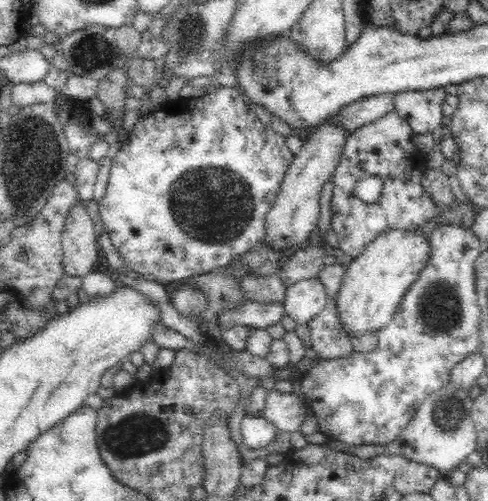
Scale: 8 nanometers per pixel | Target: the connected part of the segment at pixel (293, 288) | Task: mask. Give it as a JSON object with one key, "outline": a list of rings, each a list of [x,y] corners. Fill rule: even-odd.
{"outline":[[[312,277],[287,286],[282,304],[286,315],[295,320],[296,324],[305,324],[311,317],[319,315],[327,298],[325,284],[318,277]]]}

